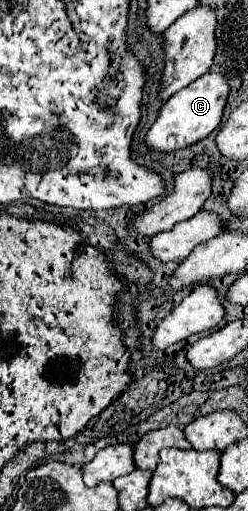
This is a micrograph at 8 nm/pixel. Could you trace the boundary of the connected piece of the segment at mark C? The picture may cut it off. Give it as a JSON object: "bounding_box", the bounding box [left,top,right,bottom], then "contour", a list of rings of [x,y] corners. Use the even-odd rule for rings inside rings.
{"bounding_box":[145,74,229,152],"contour":[[[205,74],[185,86],[181,92],[173,94],[161,108],[157,120],[145,134],[145,144],[149,150],[157,152],[175,152],[181,148],[189,148],[195,142],[209,136],[221,122],[221,114],[227,102],[229,86],[227,78],[221,74]]]}

